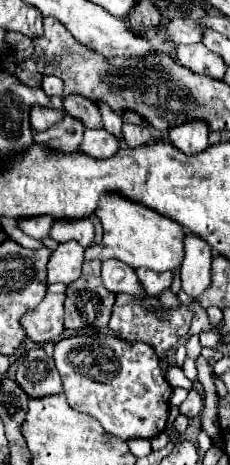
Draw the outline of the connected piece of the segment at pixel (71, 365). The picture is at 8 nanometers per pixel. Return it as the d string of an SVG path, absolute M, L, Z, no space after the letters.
M112 334L70 336L56 342L54 362L62 376L68 404L94 416L102 428L120 438L154 438L166 428L170 384L166 382L152 346L124 342Z

